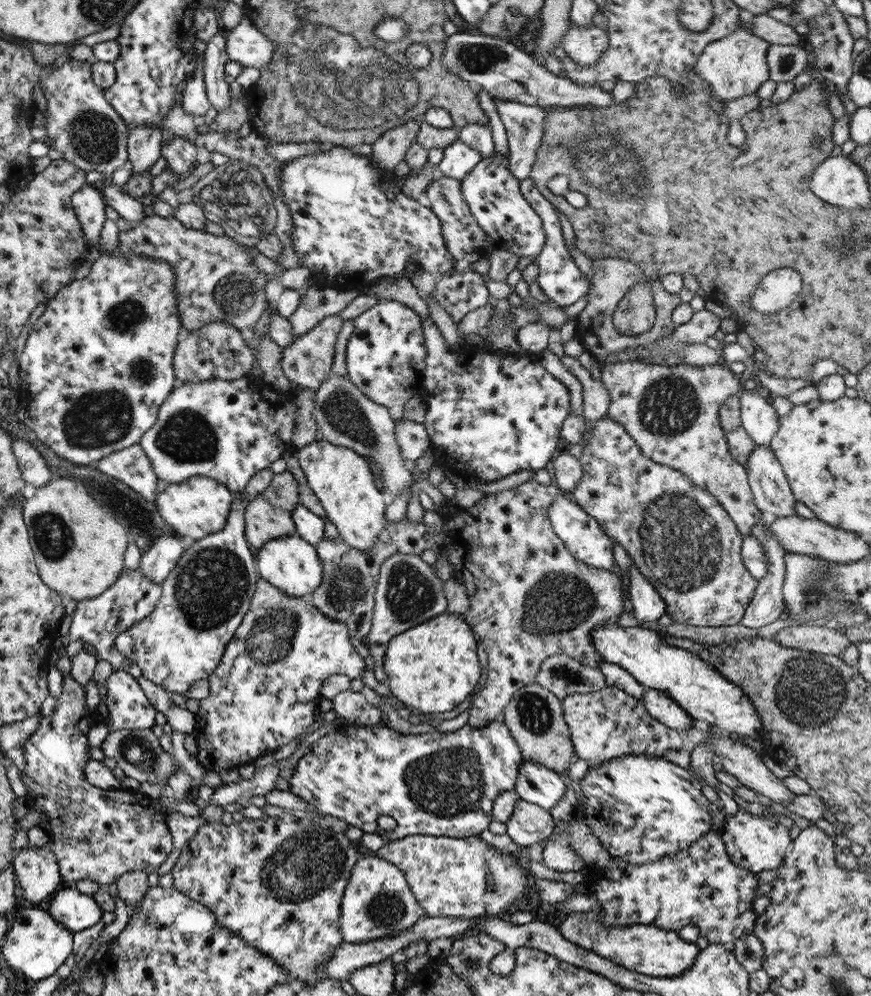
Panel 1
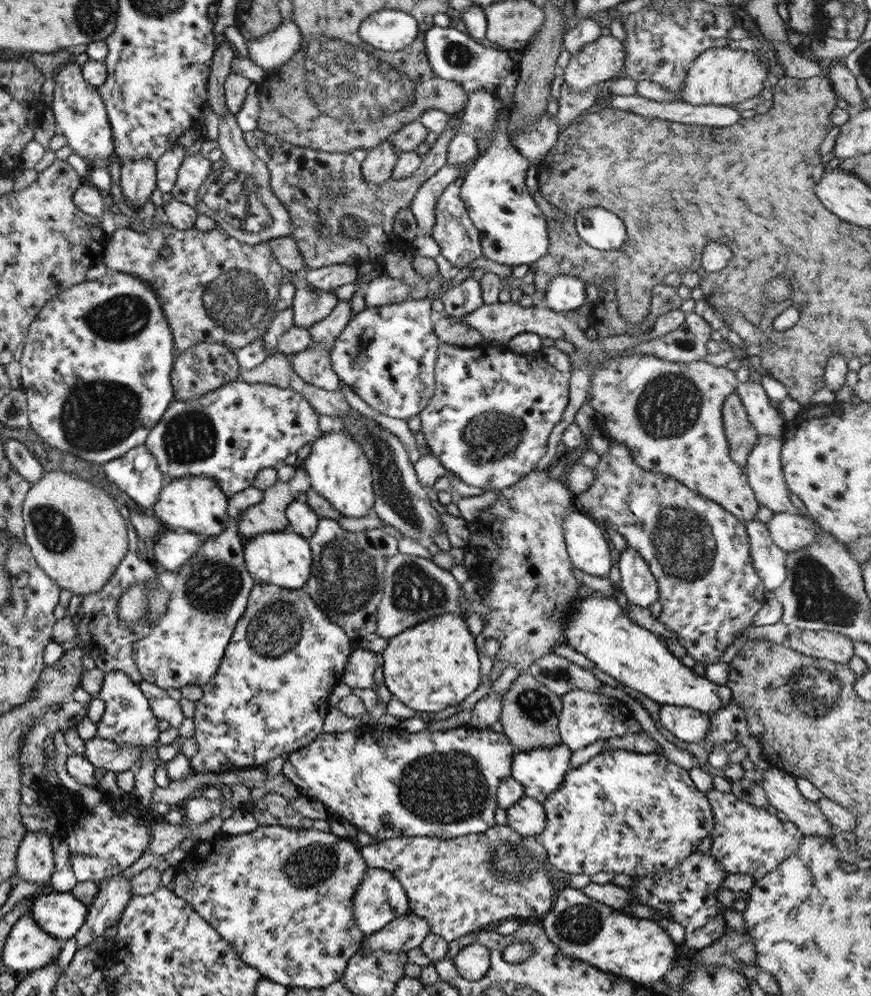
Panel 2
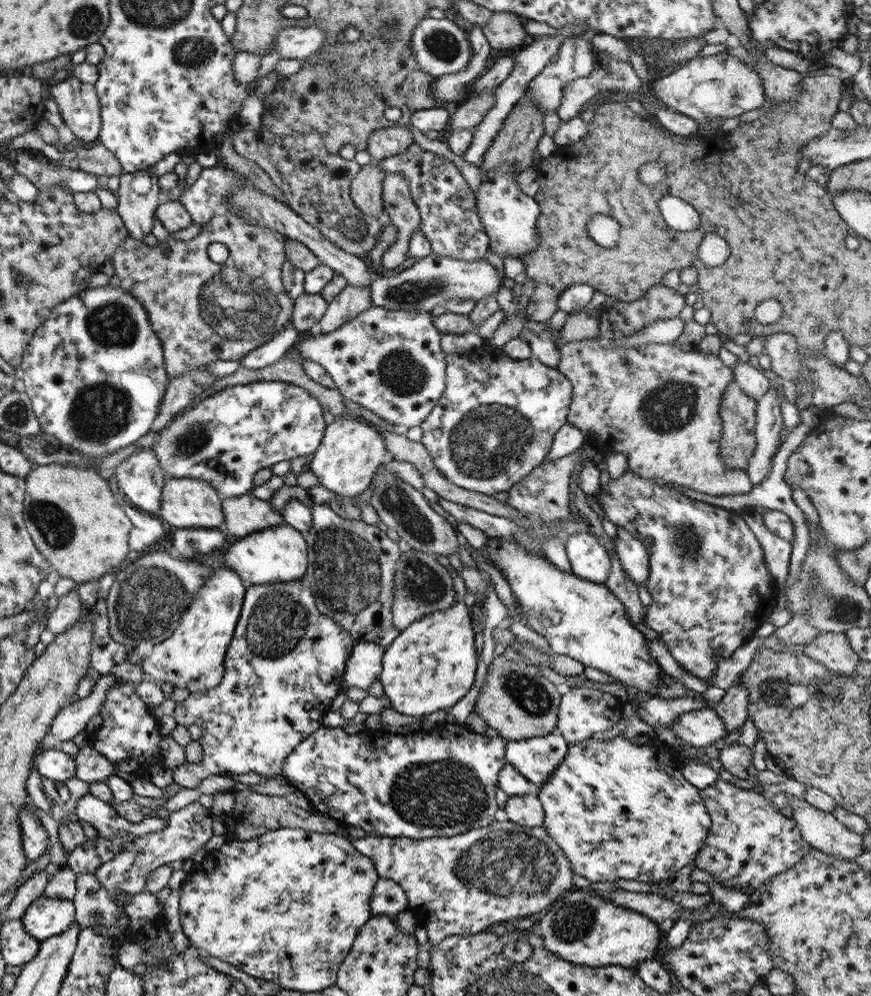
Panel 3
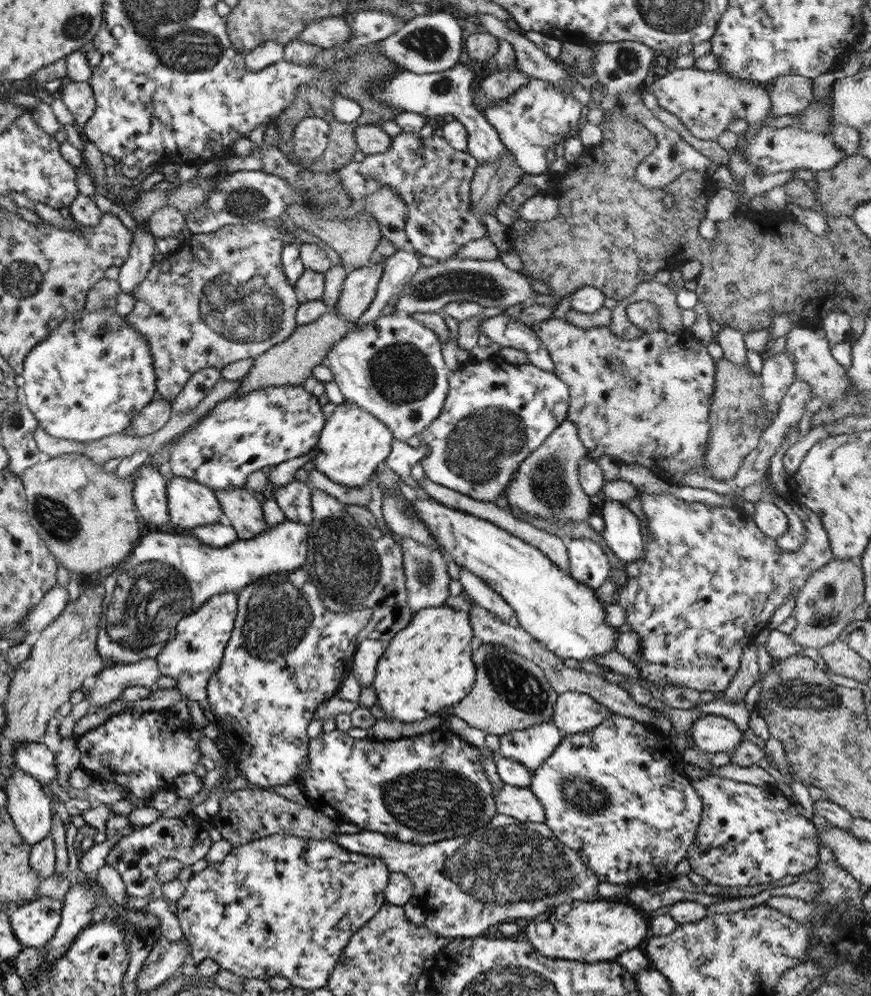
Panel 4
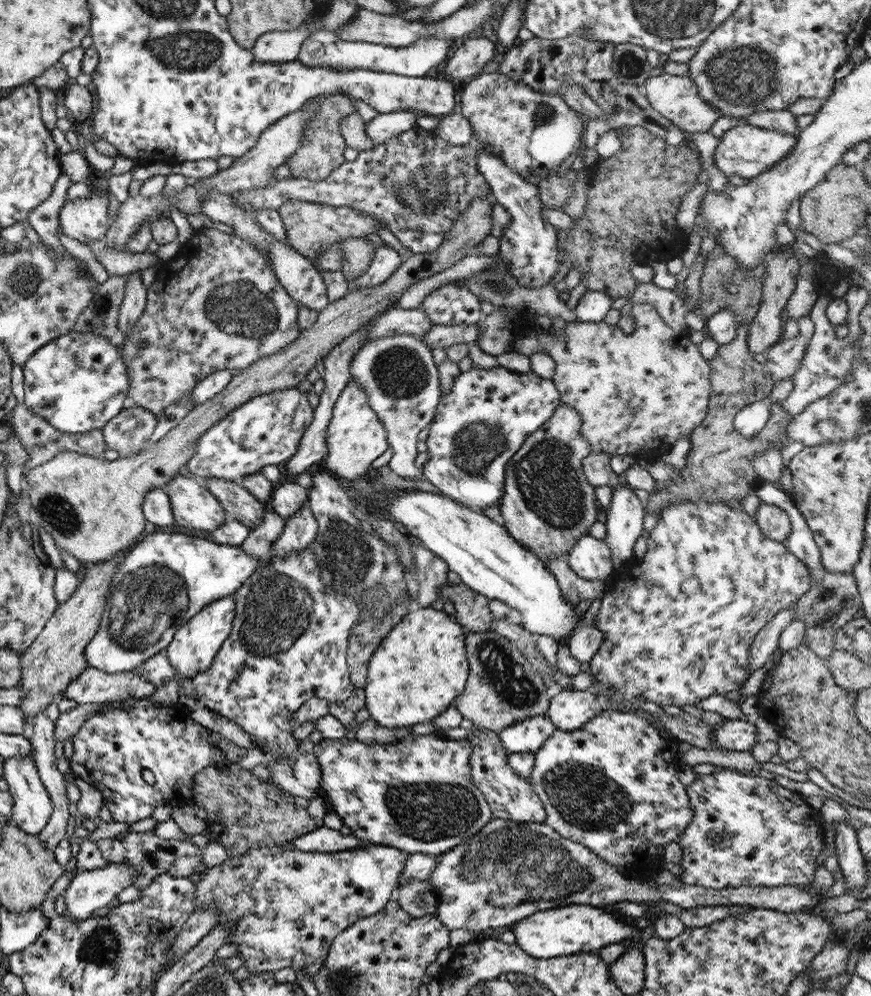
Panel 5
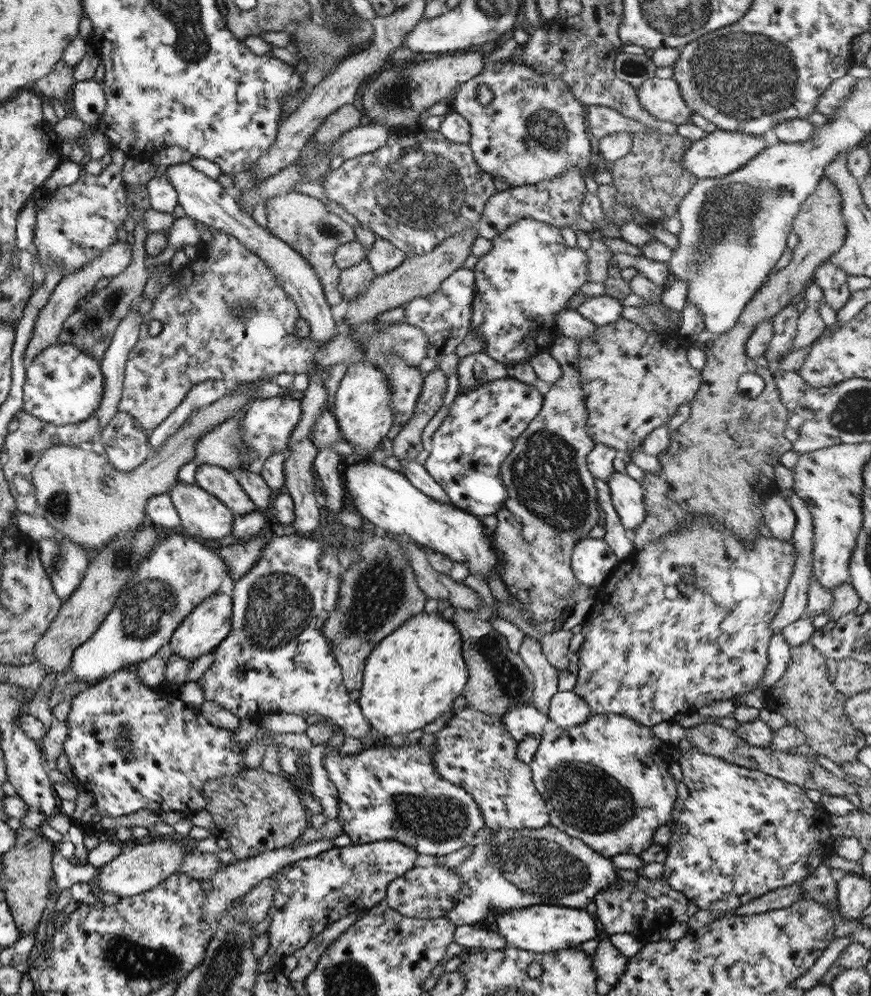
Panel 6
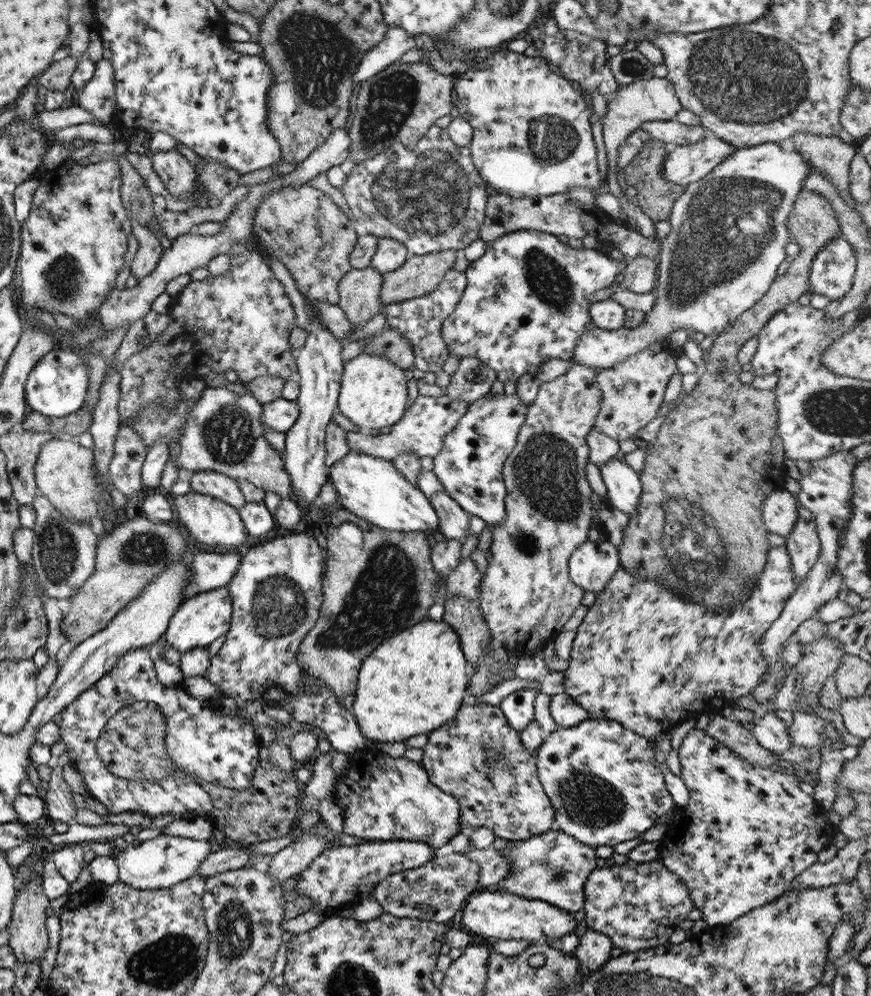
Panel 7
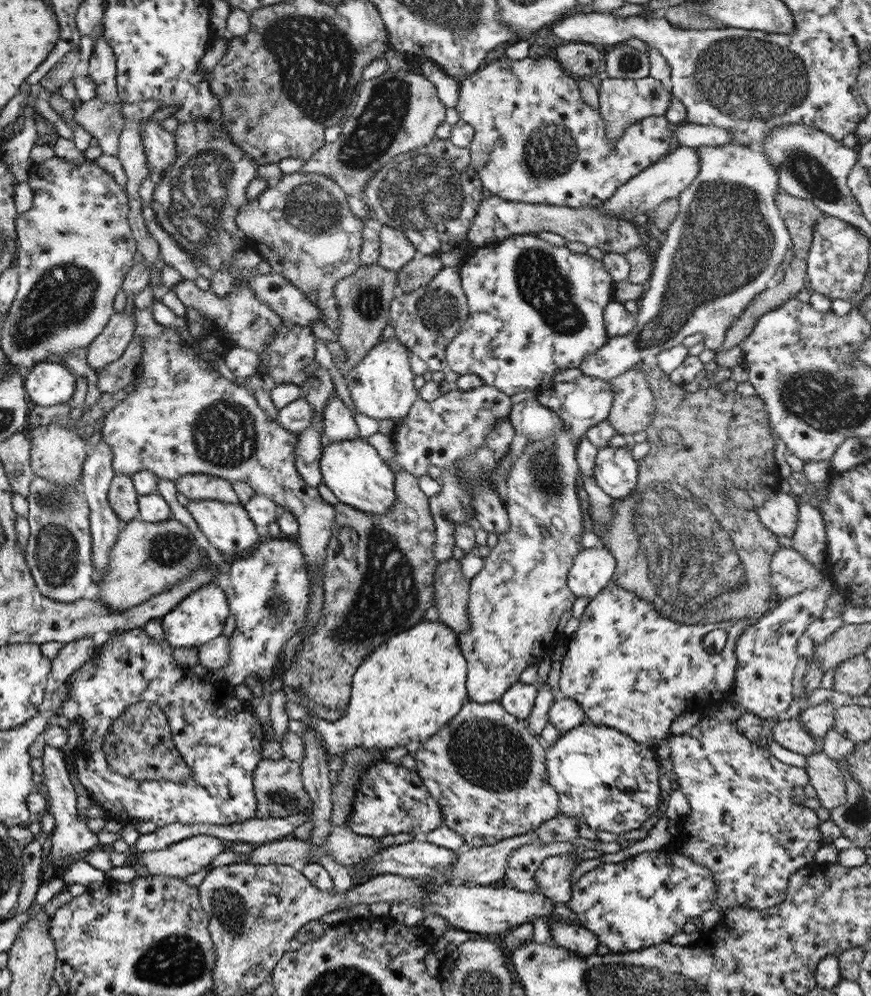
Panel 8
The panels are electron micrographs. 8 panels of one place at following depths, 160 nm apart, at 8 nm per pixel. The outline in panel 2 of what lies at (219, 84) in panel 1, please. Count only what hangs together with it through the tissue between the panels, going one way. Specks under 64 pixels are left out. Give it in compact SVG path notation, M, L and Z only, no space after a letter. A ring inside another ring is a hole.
M231 112L220 116L216 141L222 153L223 165L218 170L211 170L197 189L199 210L203 210L203 215L213 219L216 226L228 236L245 244L254 245L270 239L289 237L291 220L270 190L267 168L247 148Z

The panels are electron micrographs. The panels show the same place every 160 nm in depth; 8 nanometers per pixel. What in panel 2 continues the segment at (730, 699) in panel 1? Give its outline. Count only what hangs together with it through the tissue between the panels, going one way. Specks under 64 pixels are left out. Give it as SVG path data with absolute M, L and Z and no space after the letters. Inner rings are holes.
M584 591L570 604L568 615L561 625L561 634L565 637L565 646L579 652L607 676L627 688L633 688L658 705L693 708L711 716L730 703L730 688L694 674L681 659L673 657L657 634L637 627L629 620L628 613L619 607L614 597Z

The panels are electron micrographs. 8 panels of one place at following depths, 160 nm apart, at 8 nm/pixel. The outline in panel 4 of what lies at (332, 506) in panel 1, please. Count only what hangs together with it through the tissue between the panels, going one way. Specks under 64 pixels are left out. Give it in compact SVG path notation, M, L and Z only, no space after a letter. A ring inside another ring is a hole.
M343 401L334 408L329 418L324 420L320 432L309 468L315 468L329 480L349 488L366 487L375 466L384 462L394 441L380 420L349 401Z

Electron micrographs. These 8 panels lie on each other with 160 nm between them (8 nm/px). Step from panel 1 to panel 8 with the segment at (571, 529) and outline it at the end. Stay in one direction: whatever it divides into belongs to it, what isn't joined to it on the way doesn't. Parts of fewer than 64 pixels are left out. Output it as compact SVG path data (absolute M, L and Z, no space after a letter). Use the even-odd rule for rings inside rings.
M603 546L580 549L568 570L566 585L573 596L590 600L610 581L615 563Z

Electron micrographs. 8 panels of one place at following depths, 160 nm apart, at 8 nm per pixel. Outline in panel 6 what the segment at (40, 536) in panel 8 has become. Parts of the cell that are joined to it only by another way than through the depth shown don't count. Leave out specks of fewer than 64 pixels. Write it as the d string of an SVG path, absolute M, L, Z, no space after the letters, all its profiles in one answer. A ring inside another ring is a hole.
M57 532L53 538L36 540L36 547L53 592L64 601L80 583L91 554Z

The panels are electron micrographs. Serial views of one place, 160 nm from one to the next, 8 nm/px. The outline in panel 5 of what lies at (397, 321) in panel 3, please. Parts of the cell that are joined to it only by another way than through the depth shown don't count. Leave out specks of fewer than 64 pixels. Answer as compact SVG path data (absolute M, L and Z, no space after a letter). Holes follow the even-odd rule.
M408 334L381 336L365 341L350 360L350 379L366 392L369 408L382 422L388 446L393 449L387 465L401 478L425 479L413 460L417 454L417 435L432 419L433 410L436 410L441 398L436 366L431 361L431 348L419 336Z

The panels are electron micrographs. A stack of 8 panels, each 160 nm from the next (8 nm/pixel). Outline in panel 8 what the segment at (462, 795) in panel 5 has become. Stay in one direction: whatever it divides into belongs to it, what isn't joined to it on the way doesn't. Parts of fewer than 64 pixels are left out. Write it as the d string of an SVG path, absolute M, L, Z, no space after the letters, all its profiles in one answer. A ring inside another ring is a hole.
M377 762L360 775L359 786L360 793L354 794L350 815L343 825L355 834L374 839L399 832L429 835L442 824L440 808L416 771L406 770L400 764Z

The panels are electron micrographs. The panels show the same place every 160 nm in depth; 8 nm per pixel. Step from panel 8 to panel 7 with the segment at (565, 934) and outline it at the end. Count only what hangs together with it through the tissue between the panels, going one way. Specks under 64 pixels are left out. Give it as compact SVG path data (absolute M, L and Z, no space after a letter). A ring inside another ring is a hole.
M586 928L585 932L578 936L578 944L571 953L578 960L581 970L589 972L600 969L600 966L609 960L612 948L607 936Z

